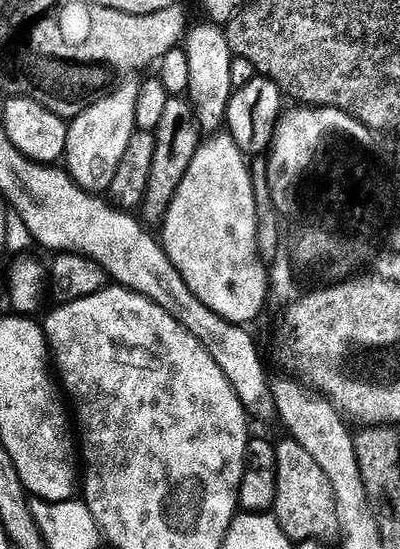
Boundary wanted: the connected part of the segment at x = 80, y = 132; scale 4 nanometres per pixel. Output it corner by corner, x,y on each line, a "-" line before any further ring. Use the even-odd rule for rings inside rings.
127,82
121,85
113,94
99,99
97,102
92,101
85,110
78,112
69,122
67,134
67,148
63,159
66,173
80,187
97,188
93,186
103,186
109,188
113,184
113,179
125,156
127,146
131,142
137,129
136,124
136,106
138,102
140,85
135,82

